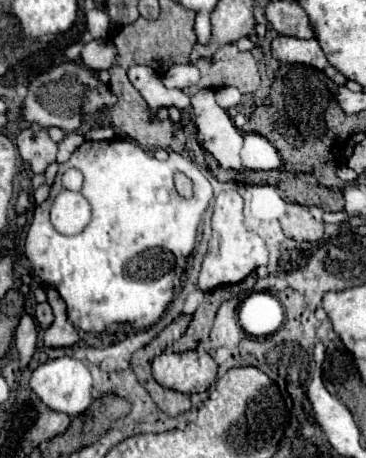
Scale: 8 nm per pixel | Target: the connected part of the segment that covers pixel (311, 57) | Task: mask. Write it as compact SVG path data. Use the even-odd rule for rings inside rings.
M278 35L272 41L272 57L278 61L284 61L284 63L312 65L312 67L324 71L338 85L346 85L346 81L348 81L342 73L338 73L334 67L330 67L328 59L316 39L296 39L296 37Z

